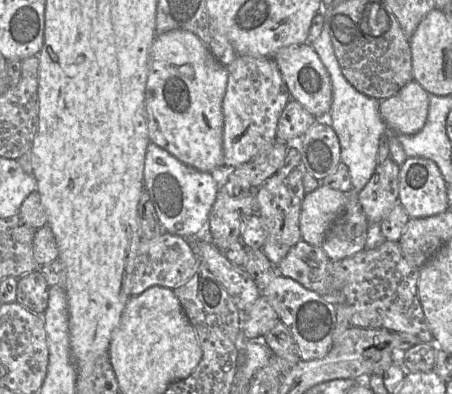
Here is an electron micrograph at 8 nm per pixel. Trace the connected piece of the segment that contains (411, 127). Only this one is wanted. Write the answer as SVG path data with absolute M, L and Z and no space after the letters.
M415 80L396 95L379 101L380 117L390 130L414 136L423 129L429 112L429 94Z

